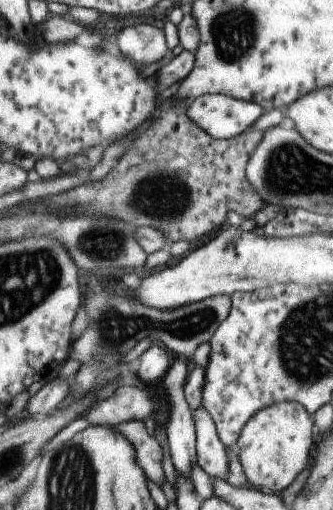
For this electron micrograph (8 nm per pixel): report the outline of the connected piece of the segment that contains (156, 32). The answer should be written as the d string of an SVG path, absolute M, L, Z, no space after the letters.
M145 23L120 29L117 34L119 50L138 67L158 63L170 52L166 31Z

